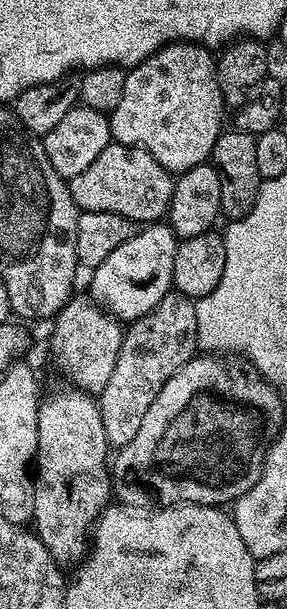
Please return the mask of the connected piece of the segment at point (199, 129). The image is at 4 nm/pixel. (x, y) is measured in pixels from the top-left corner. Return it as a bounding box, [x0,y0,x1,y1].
[109,43,224,175]

